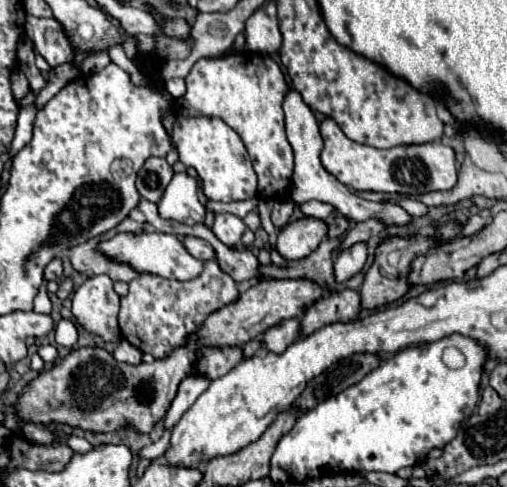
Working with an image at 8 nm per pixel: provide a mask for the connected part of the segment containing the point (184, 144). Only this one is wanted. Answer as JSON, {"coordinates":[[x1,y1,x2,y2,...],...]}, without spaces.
{"coordinates":[[176,117,172,141,186,167,194,167,204,181,210,201,240,201,256,197,256,175,240,135,218,117]]}

